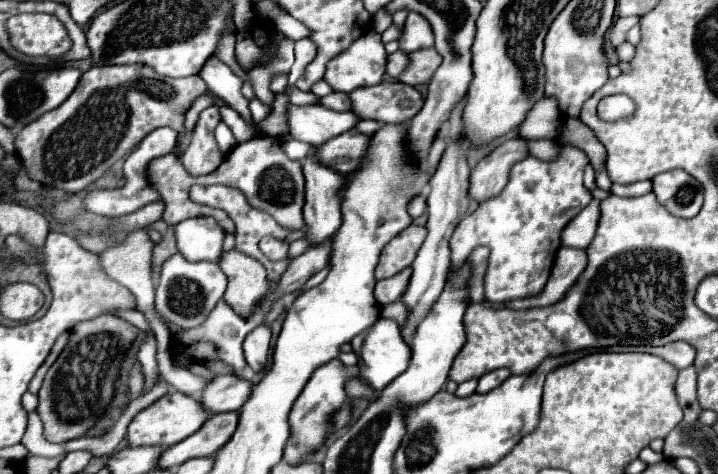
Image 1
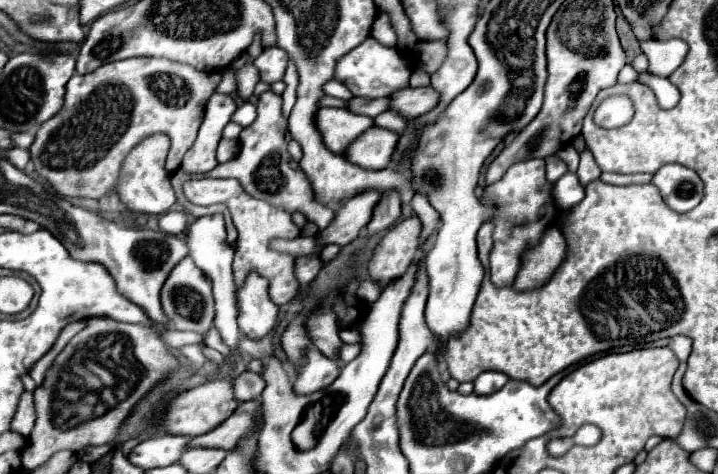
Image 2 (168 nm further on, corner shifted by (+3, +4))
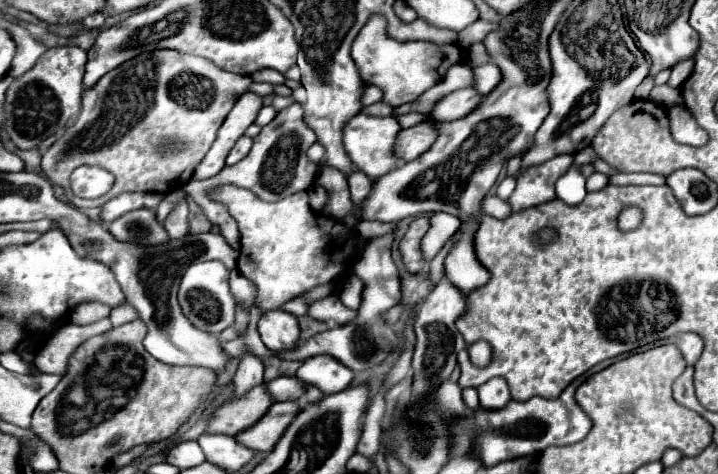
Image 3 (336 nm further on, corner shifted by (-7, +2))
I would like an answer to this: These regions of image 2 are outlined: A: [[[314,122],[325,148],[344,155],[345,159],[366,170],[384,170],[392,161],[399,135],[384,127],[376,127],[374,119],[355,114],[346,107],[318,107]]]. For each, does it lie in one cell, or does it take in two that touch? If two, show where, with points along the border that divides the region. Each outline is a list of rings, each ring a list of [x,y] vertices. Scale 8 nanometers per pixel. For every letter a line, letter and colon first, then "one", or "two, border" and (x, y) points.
A: two, border (373, 125), (362, 131), (345, 148), (344, 154)

